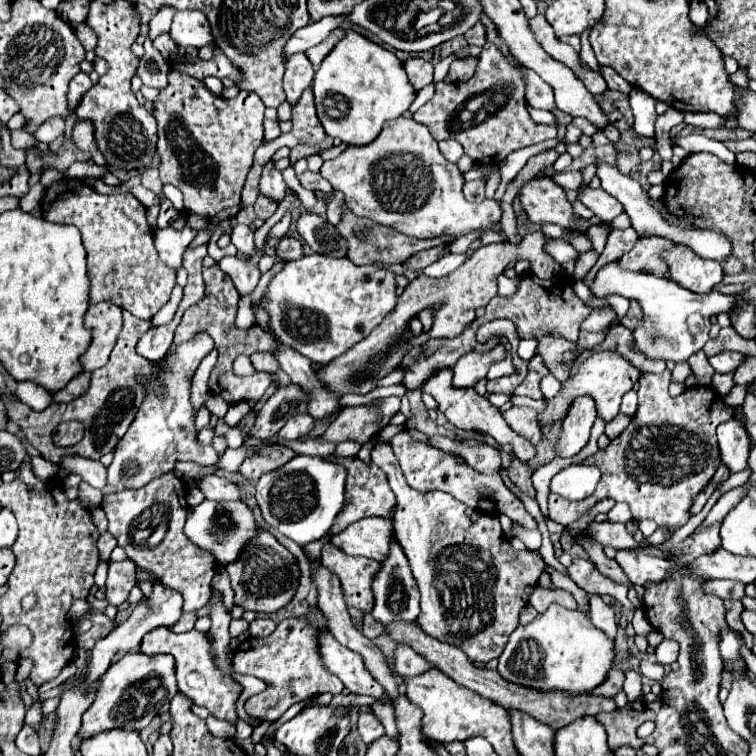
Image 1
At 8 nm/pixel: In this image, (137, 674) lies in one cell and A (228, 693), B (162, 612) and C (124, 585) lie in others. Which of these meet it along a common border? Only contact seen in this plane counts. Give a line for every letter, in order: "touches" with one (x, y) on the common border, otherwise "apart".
A: touches (174, 664)
B: touches (101, 676)
C: apart

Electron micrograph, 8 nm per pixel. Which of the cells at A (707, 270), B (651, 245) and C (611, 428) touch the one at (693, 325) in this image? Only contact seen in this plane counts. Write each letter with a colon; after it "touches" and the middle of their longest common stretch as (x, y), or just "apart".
A: touches (691, 290)
B: touches (627, 268)
C: apart

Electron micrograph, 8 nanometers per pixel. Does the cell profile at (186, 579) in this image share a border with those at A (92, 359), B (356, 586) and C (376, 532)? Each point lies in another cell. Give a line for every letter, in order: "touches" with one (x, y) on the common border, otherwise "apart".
A: apart
B: apart
C: apart

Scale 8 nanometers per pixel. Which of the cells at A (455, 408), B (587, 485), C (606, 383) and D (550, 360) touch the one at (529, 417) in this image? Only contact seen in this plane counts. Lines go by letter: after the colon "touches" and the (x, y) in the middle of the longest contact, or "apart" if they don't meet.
A: touches (516, 431)
B: apart
C: touches (537, 422)
D: apart

